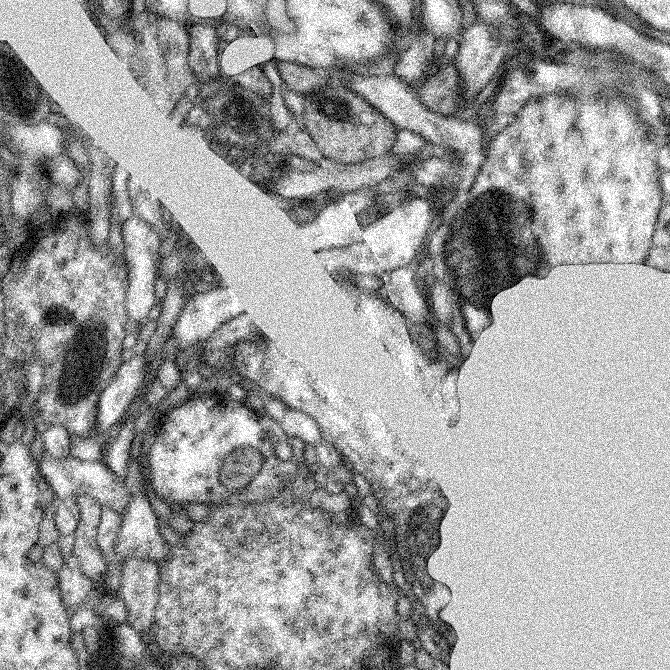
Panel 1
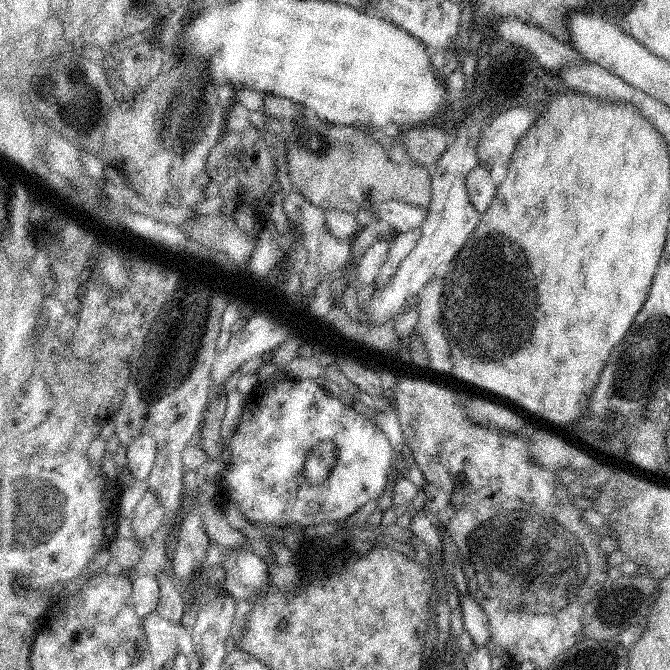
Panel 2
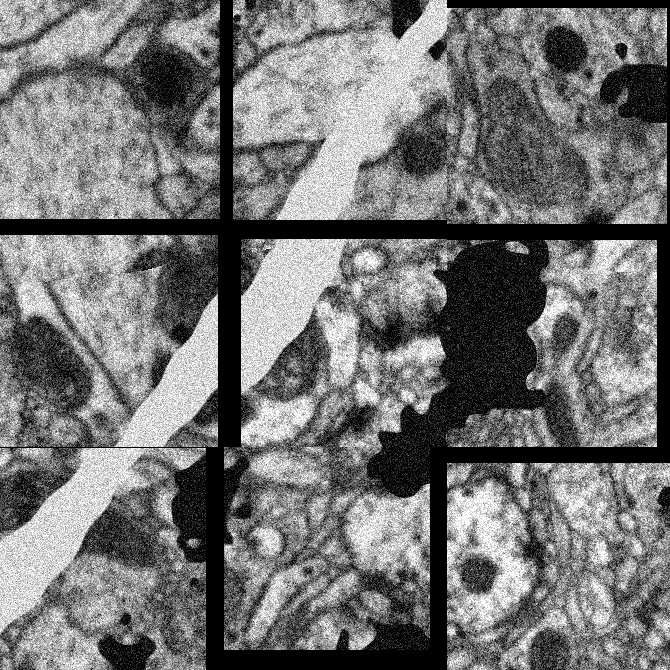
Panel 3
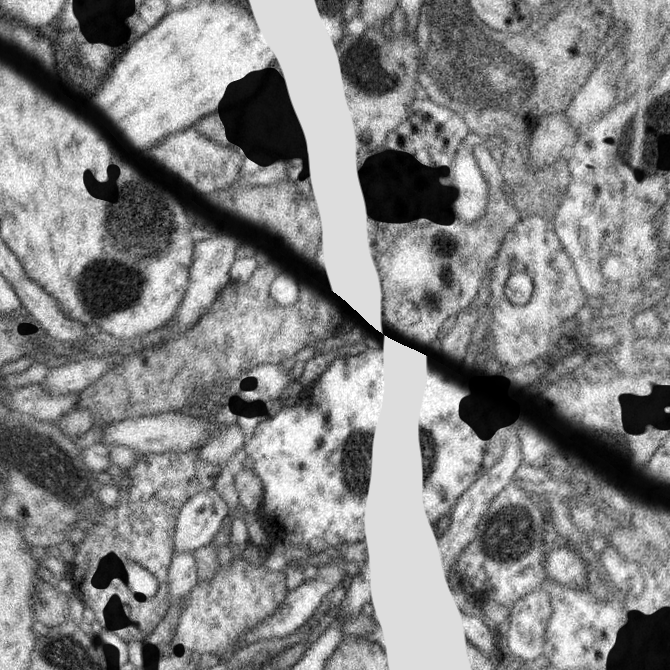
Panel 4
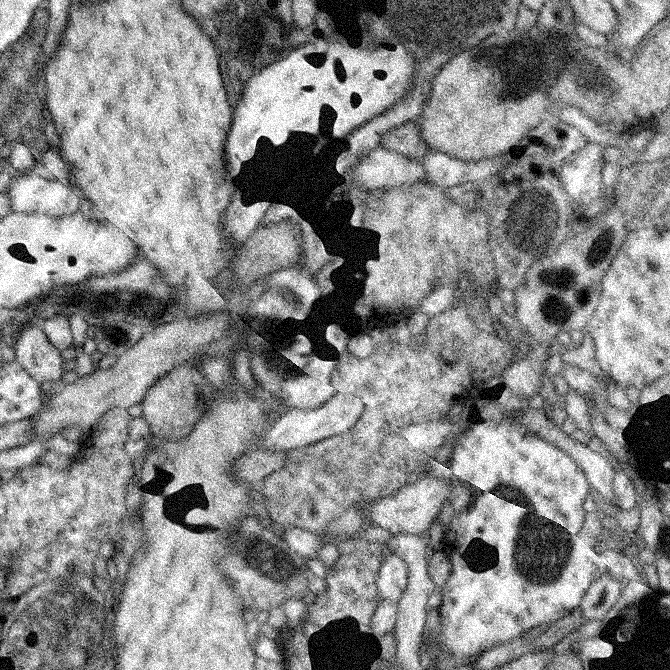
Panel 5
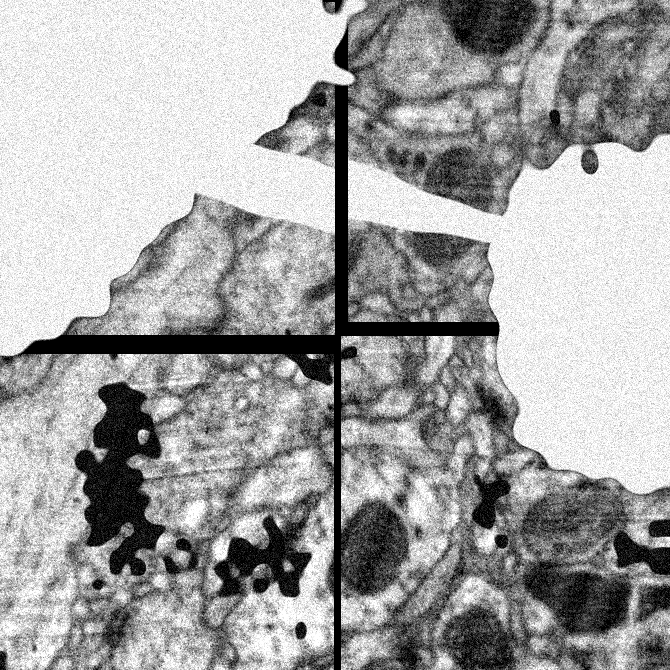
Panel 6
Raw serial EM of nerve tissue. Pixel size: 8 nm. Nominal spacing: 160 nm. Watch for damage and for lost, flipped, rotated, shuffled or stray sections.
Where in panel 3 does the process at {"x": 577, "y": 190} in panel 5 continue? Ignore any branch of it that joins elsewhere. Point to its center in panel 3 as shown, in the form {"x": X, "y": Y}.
{"x": 581, "y": 482}

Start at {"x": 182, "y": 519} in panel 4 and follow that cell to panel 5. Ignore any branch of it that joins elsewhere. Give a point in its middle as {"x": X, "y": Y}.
{"x": 392, "y": 577}

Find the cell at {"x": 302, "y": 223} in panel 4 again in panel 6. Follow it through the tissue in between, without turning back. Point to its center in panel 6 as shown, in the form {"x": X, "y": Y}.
{"x": 306, "y": 274}

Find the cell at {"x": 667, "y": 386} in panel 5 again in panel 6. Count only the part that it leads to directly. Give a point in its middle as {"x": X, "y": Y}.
{"x": 510, "y": 462}

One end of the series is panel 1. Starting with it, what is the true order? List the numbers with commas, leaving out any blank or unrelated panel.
1, 2, 3, 4, 5, 6

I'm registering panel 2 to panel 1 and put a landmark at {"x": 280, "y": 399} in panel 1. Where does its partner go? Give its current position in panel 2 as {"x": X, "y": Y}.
{"x": 366, "y": 393}

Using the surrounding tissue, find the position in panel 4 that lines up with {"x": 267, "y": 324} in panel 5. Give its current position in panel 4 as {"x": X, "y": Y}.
{"x": 140, "y": 263}

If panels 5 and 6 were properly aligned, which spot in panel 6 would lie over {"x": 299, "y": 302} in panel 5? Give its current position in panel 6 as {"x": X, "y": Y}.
{"x": 199, "y": 301}

